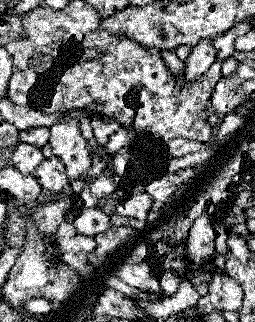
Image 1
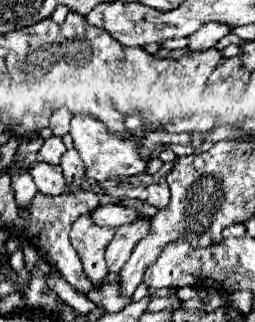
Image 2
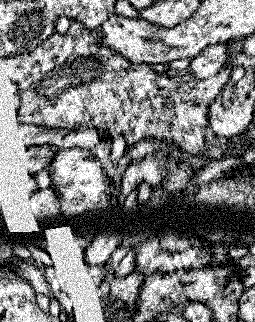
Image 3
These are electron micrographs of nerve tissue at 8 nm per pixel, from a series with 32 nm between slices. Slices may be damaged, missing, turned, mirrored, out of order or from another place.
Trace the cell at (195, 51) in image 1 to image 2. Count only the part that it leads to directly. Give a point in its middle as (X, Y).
(208, 37)

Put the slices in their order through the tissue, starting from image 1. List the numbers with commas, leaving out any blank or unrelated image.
1, 3, 2

